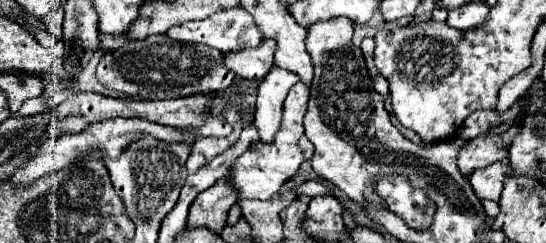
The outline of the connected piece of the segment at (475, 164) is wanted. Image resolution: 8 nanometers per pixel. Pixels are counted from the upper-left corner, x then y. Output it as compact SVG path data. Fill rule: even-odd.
M515 120L505 132L489 132L481 134L469 142L459 152L457 166L461 174L467 178L477 168L487 168L495 162L507 168L511 174L511 162L507 162L507 146L511 146L511 138L515 138L515 130L519 130L519 120Z

